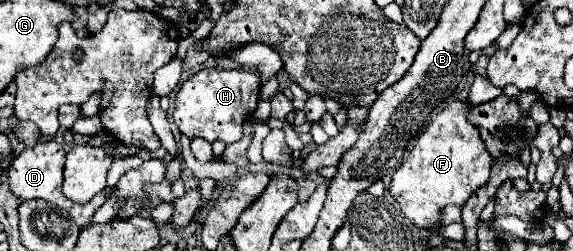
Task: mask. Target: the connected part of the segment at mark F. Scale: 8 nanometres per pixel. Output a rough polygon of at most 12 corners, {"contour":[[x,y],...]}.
{"contour":[[454,100],[390,192],[418,228],[488,182],[492,156]]}

